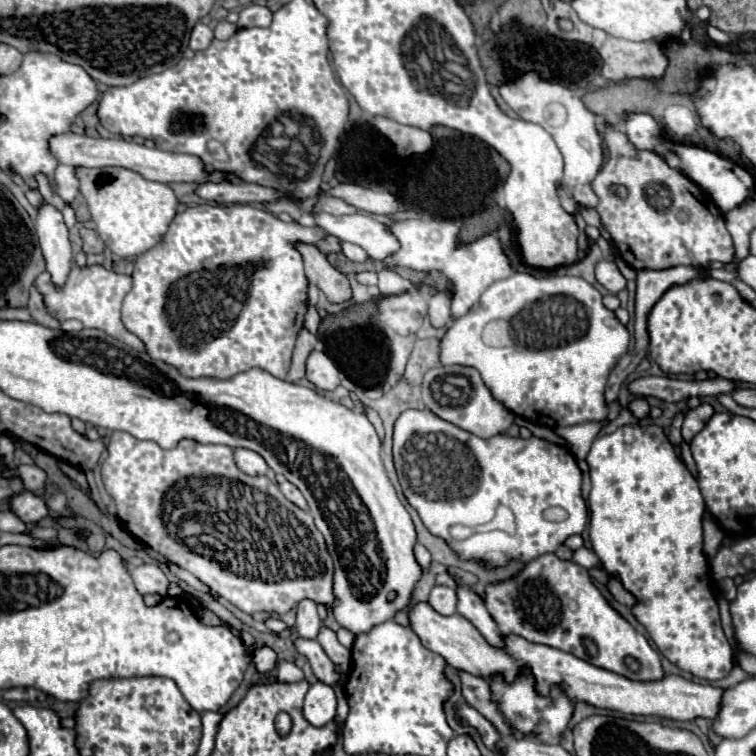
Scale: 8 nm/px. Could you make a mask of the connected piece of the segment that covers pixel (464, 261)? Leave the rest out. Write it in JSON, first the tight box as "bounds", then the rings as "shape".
{"bounds":[387,219,511,319],"shape":[[[423,219],[423,221],[399,221],[391,227],[391,231],[399,237],[401,249],[397,255],[389,257],[387,265],[403,265],[417,271],[429,271],[429,269],[441,269],[451,281],[453,281],[453,303],[451,313],[453,319],[461,317],[471,309],[475,301],[483,295],[487,287],[491,287],[495,281],[501,281],[511,275],[511,265],[507,257],[501,251],[499,237],[495,233],[485,235],[483,239],[459,245],[457,243],[457,223],[455,221],[437,221],[437,219]]]}

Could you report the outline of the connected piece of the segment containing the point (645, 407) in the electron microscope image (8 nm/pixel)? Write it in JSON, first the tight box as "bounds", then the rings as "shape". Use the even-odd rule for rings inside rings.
{"bounds":[627,397,649,419],"shape":[[[637,397],[637,399],[633,399],[633,401],[627,405],[627,409],[629,409],[637,419],[645,419],[647,413],[649,413],[649,403],[647,403],[643,397]]]}

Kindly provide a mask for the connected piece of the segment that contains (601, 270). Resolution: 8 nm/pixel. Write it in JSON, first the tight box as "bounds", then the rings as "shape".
{"bounds":[595,261,625,293],"shape":[[[601,261],[595,267],[595,275],[597,275],[597,281],[611,293],[619,293],[621,289],[625,289],[625,277],[621,275],[621,271],[613,261]]]}

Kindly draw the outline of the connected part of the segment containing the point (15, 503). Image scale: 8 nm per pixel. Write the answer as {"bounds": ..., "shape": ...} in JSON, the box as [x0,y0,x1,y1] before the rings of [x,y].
{"bounds":[11,489,43,523],"shape":[[[25,489],[21,491],[21,495],[13,497],[11,499],[11,507],[13,507],[13,513],[25,521],[25,523],[31,523],[31,521],[39,521],[43,519],[43,497],[41,495],[35,495],[33,491]]]}

